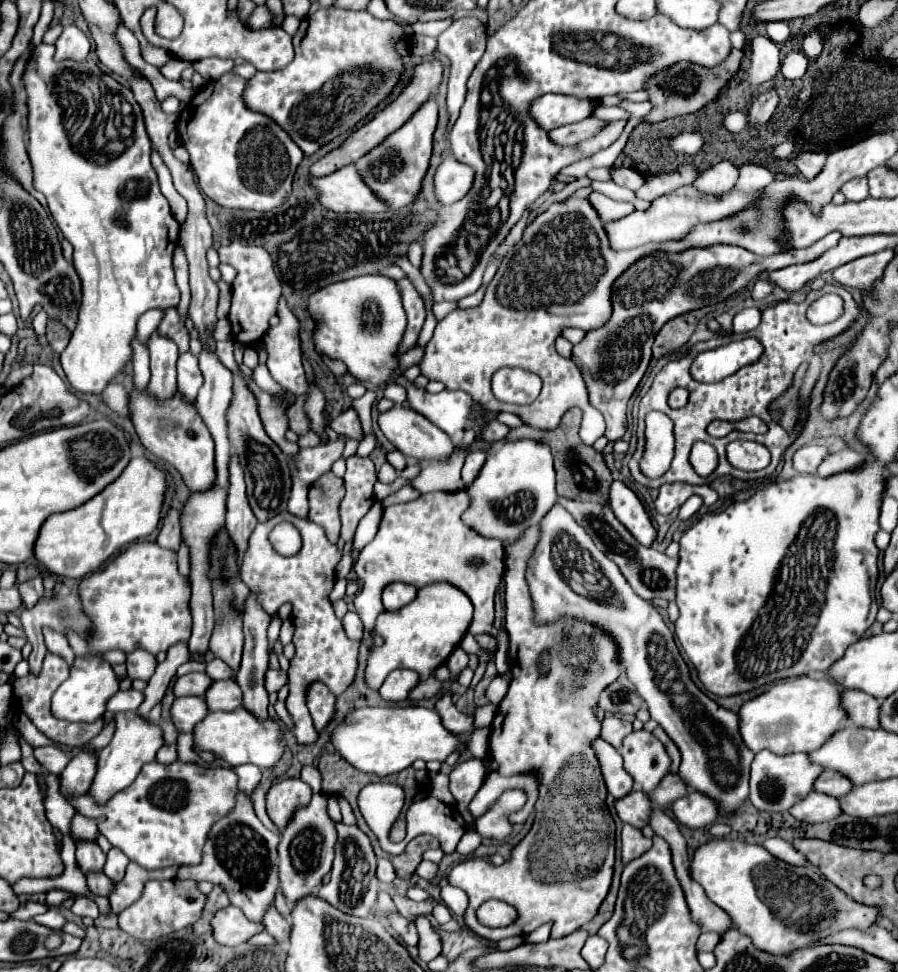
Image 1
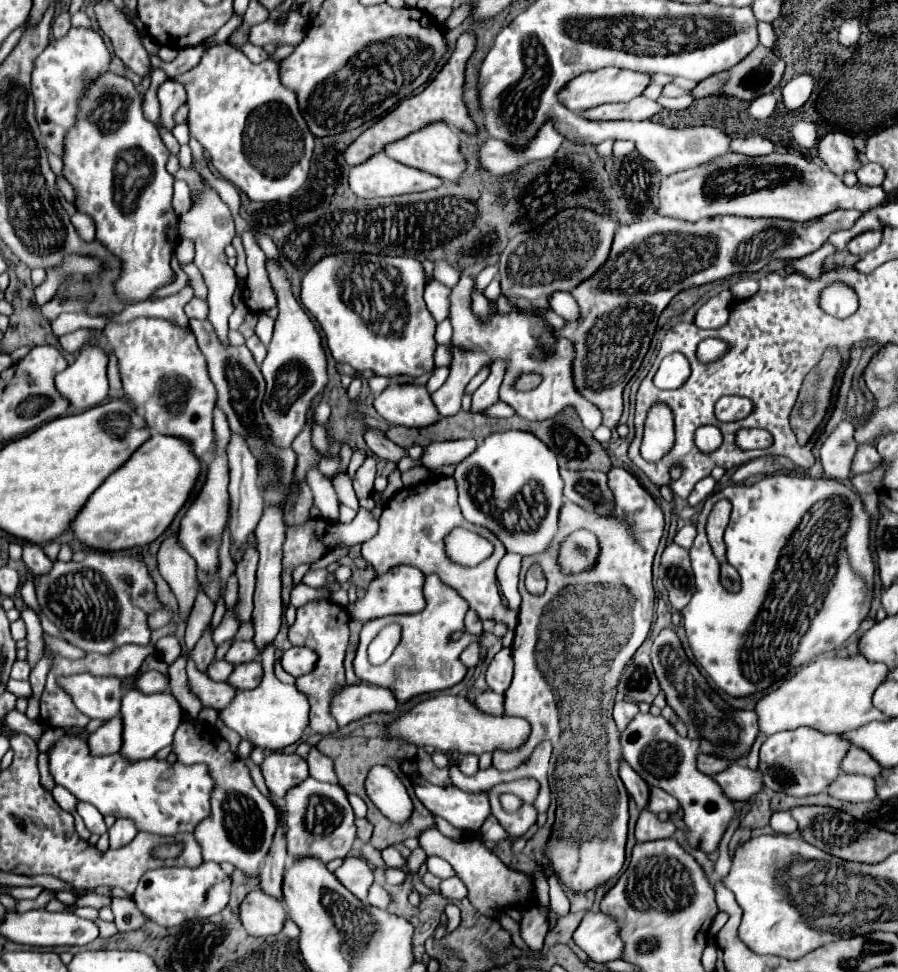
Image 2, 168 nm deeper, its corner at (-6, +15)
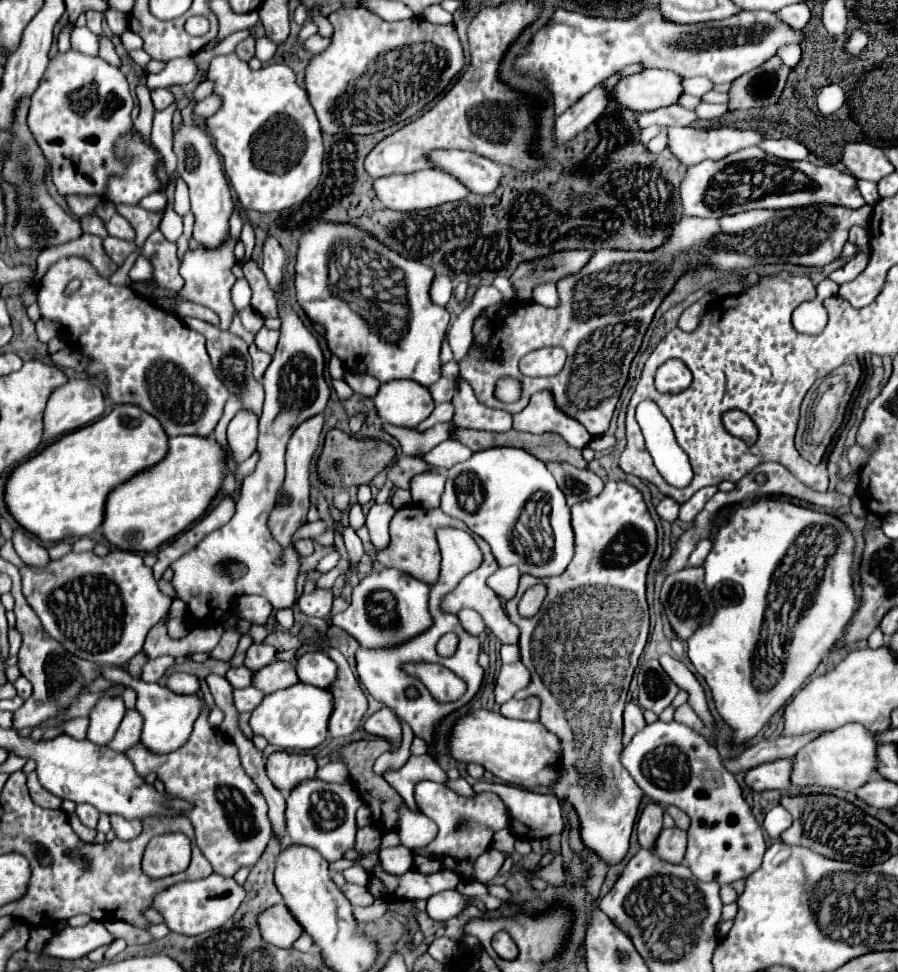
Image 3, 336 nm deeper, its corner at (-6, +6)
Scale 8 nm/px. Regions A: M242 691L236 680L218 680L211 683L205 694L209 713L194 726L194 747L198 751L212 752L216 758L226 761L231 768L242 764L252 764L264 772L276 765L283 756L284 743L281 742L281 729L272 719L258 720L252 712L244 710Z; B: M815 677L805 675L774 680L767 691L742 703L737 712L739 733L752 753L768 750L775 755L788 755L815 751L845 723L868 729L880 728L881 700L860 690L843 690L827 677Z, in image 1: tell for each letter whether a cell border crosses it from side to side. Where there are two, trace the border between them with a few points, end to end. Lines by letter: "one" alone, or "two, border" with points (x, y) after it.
A: two, border (240, 706), (231, 710), (209, 712)
B: two, border (842, 689), (840, 691), (840, 703), (846, 722)

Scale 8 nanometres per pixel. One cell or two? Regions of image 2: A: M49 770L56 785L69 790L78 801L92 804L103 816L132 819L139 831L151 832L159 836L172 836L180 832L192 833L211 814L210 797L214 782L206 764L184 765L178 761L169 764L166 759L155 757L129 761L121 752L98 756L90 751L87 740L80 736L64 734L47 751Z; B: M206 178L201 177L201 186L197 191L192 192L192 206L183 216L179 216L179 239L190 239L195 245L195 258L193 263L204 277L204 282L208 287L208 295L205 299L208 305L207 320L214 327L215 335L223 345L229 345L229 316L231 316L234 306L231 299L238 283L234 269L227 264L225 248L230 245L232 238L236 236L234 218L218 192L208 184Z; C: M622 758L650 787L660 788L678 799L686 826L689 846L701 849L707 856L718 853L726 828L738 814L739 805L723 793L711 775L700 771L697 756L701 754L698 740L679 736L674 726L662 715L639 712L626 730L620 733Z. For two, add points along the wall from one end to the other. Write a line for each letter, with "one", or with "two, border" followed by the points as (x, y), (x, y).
A: one
B: one
C: one

